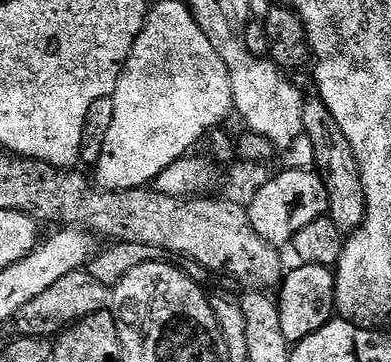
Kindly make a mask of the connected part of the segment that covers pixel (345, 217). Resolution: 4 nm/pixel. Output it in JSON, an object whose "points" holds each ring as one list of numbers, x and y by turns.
{"points":[[314,96,303,104,303,128,309,140,312,140,315,160,313,169,324,180,324,188,328,188,328,217,336,228,340,228,343,236,349,236,360,228,360,224,366,215,366,197,364,196,364,184,360,176,360,168,356,156,352,152,352,144,348,144,348,136,340,132,340,124,328,112,322,99]]}

